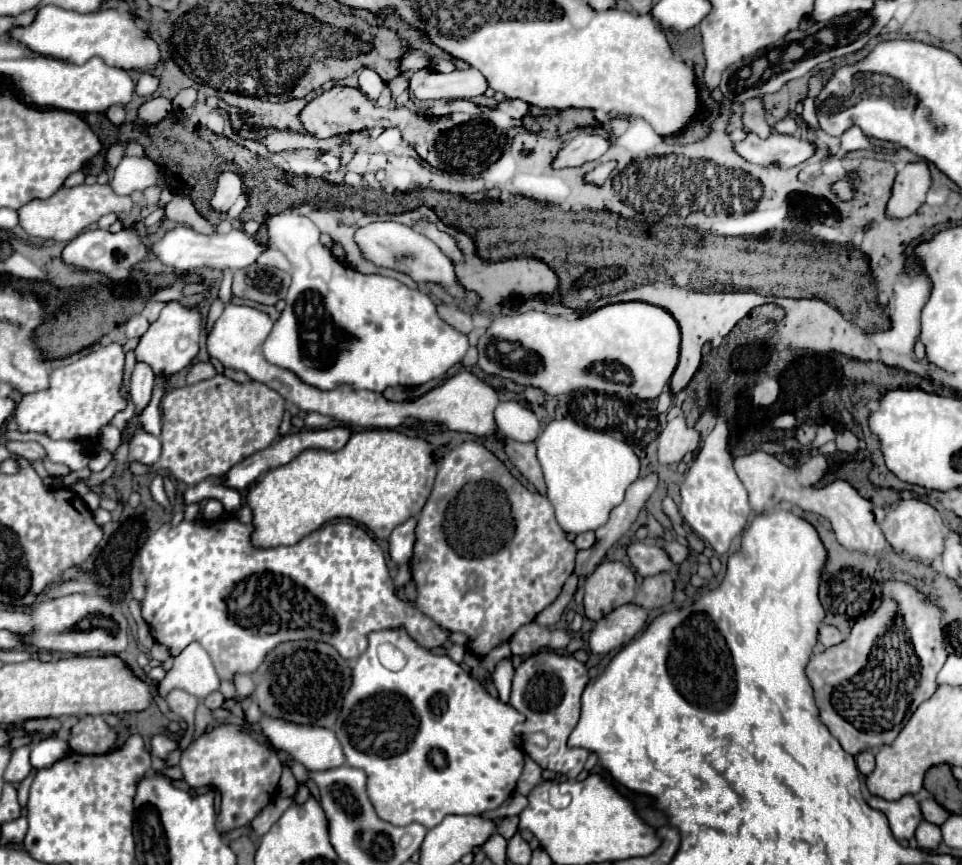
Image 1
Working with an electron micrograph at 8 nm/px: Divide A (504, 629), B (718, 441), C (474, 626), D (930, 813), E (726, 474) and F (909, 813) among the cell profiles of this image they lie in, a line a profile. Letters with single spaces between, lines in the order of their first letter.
A C
B E
D
F

